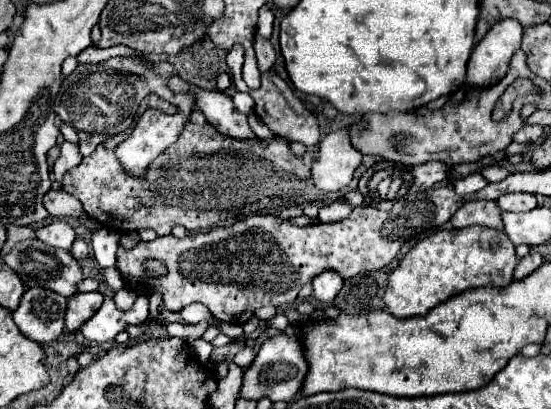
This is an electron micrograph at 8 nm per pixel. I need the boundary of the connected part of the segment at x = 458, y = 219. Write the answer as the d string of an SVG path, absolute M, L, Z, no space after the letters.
M473 200L465 202L449 220L453 228L465 228L465 226L487 226L503 230L501 222L501 210L493 200Z

